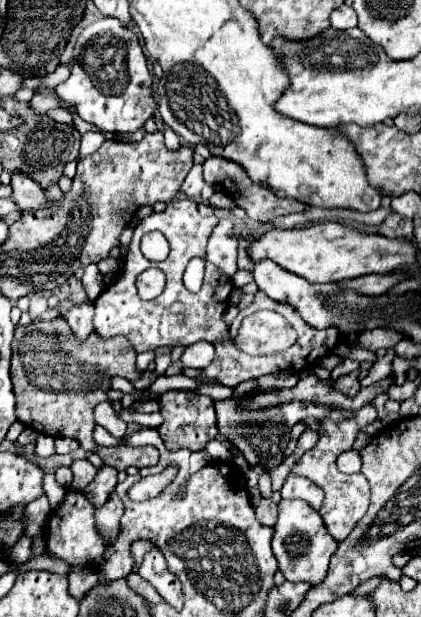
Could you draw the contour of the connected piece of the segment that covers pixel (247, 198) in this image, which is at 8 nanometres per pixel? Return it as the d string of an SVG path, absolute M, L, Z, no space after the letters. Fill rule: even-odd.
M210 156L204 160L204 180L206 184L220 184L224 186L222 192L226 192L230 198L236 200L236 204L240 208L246 210L248 218L256 220L256 222L270 222L276 216L286 216L292 212L304 212L306 204L304 202L296 202L290 198L278 198L274 192L270 192L270 188L260 186L256 182L250 182L250 176L246 174L246 170L242 170L242 166L238 166L234 160L222 158L222 156Z

